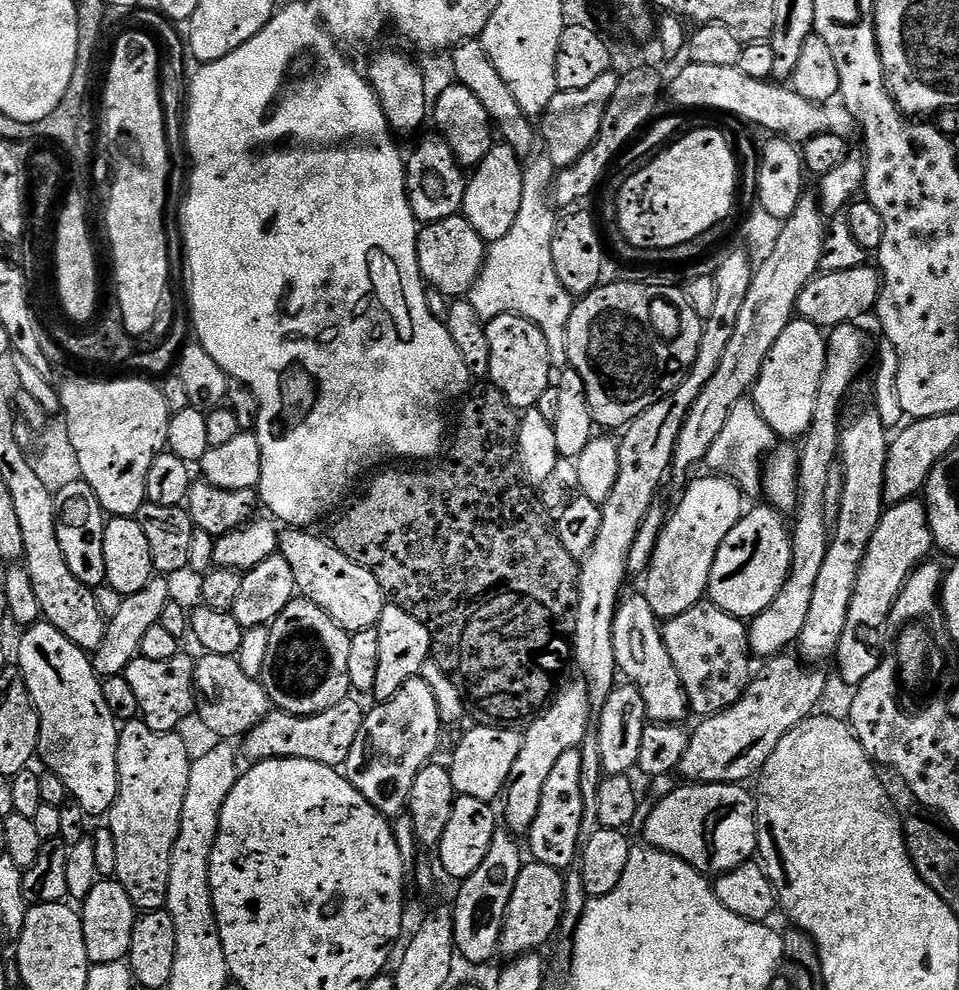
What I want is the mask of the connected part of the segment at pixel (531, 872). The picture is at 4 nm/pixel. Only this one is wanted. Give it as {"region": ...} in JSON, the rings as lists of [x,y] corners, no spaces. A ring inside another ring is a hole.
{"region":[[[528,862],[521,867],[518,882],[514,882],[514,894],[510,894],[510,906],[500,935],[501,957],[515,958],[543,949],[543,944],[559,933],[564,913],[565,879],[565,873],[554,866]]]}

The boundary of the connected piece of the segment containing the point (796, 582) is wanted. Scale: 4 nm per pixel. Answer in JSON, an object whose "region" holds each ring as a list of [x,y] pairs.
{"region":[[[859,323],[854,324],[843,324],[842,326],[838,326],[837,328],[831,329],[827,333],[826,339],[828,342],[828,357],[826,358],[826,370],[822,376],[822,386],[818,388],[818,398],[816,399],[816,405],[814,406],[814,418],[812,419],[812,426],[810,429],[811,435],[807,437],[808,445],[805,448],[802,448],[800,452],[800,477],[798,478],[798,486],[800,487],[800,495],[796,502],[796,511],[794,513],[794,519],[796,519],[796,528],[795,524],[794,527],[791,529],[790,535],[792,538],[792,572],[788,576],[787,582],[784,583],[782,586],[782,590],[778,594],[778,598],[774,598],[774,602],[770,607],[767,608],[762,614],[758,614],[754,619],[751,621],[750,627],[748,629],[748,646],[753,657],[759,658],[759,656],[764,656],[763,658],[771,658],[773,656],[781,655],[785,650],[791,649],[788,648],[797,643],[800,639],[800,635],[802,634],[802,626],[806,626],[806,613],[810,610],[810,601],[814,594],[814,585],[818,579],[818,574],[822,567],[822,561],[826,558],[826,550],[828,549],[828,541],[830,539],[830,508],[828,512],[828,483],[832,480],[832,464],[834,468],[834,461],[837,459],[838,452],[835,447],[832,448],[830,445],[827,444],[828,436],[832,436],[832,438],[839,437],[842,431],[842,419],[840,420],[840,407],[844,404],[844,399],[848,396],[848,391],[852,388],[852,383],[855,382],[856,379],[859,378],[860,375],[864,372],[864,367],[868,364],[868,336],[866,333],[860,329],[861,325]]]}

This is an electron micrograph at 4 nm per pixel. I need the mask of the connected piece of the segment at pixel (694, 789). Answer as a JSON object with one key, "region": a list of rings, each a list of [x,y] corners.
{"region":[[[689,784],[676,788],[652,808],[644,824],[645,845],[682,858],[715,878],[757,855],[756,797],[744,784]]]}

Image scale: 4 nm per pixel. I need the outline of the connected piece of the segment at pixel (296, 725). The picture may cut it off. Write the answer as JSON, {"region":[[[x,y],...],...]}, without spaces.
{"region":[[[355,699],[338,702],[338,706],[330,706],[330,710],[322,710],[313,716],[295,716],[289,712],[273,710],[243,737],[243,755],[245,752],[252,762],[302,758],[339,769],[346,762],[350,746],[354,746],[354,738],[358,738],[358,730],[362,730],[366,715],[365,705],[360,705]]]}

